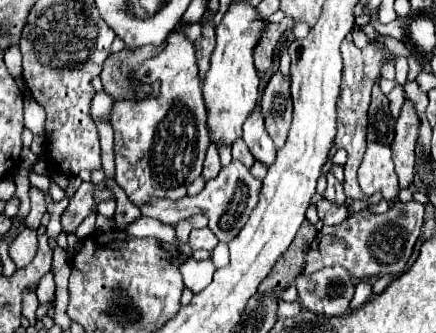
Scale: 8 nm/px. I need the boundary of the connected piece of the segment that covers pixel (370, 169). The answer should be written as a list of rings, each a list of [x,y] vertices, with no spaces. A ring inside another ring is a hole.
[[[374,141],[368,143],[362,165],[358,169],[358,185],[366,195],[382,193],[388,203],[394,203],[398,199],[400,187],[394,173],[392,149],[388,145]]]

